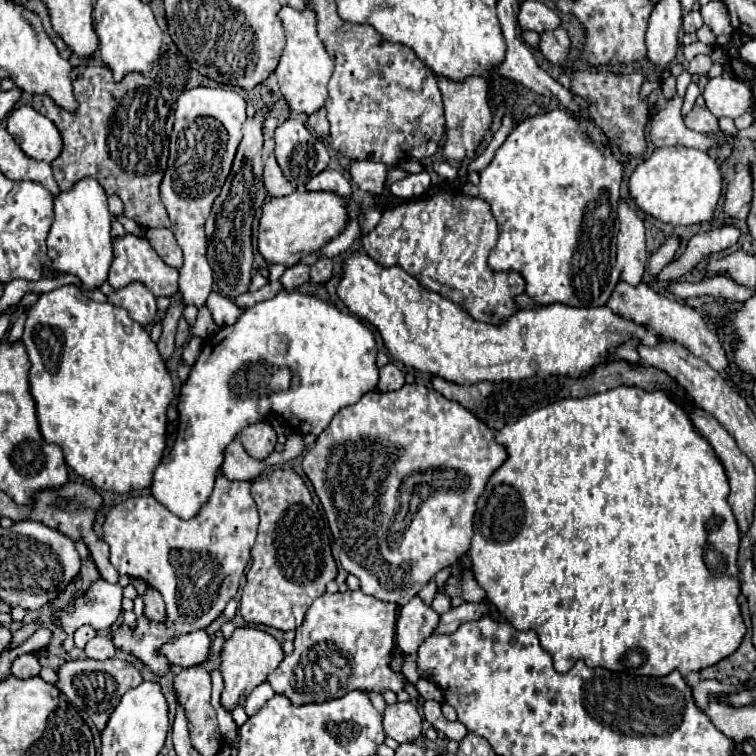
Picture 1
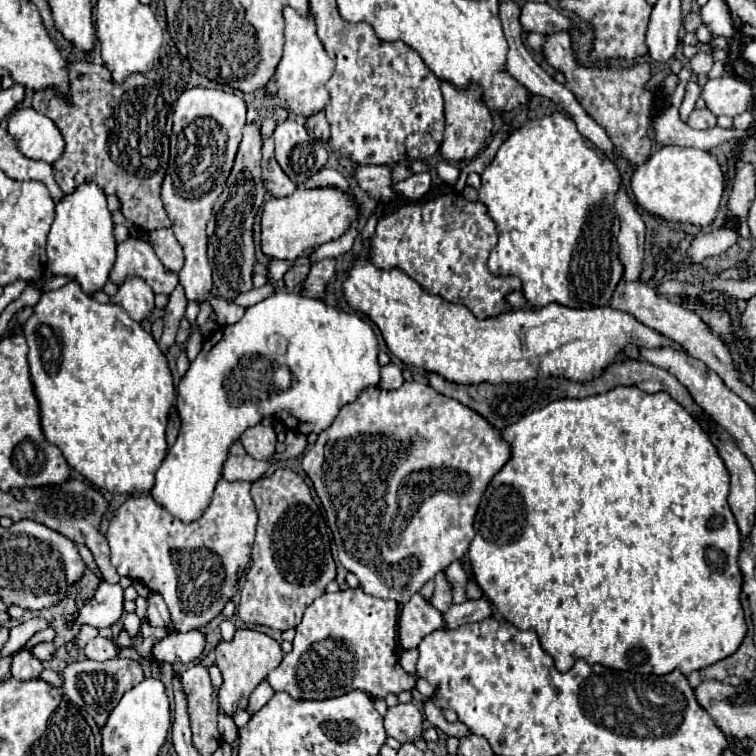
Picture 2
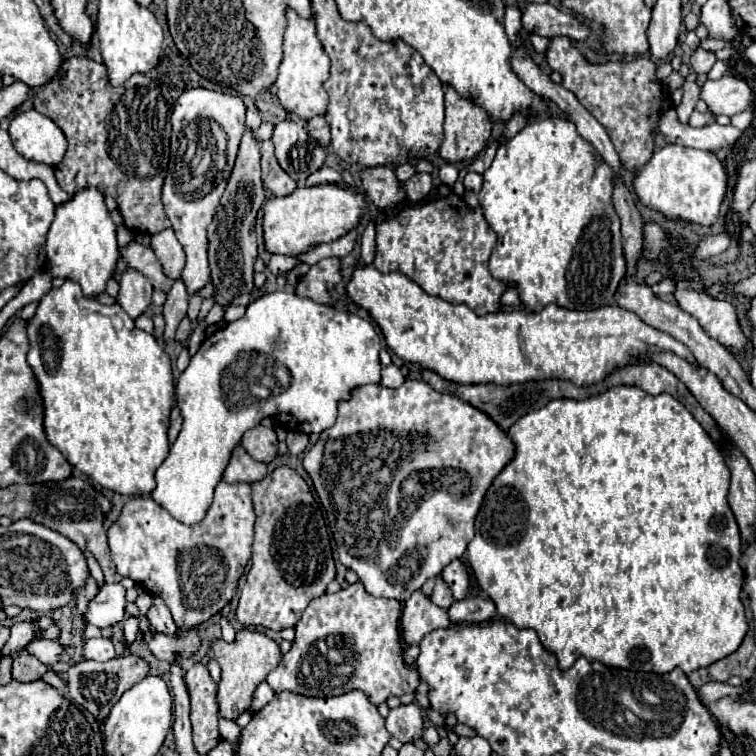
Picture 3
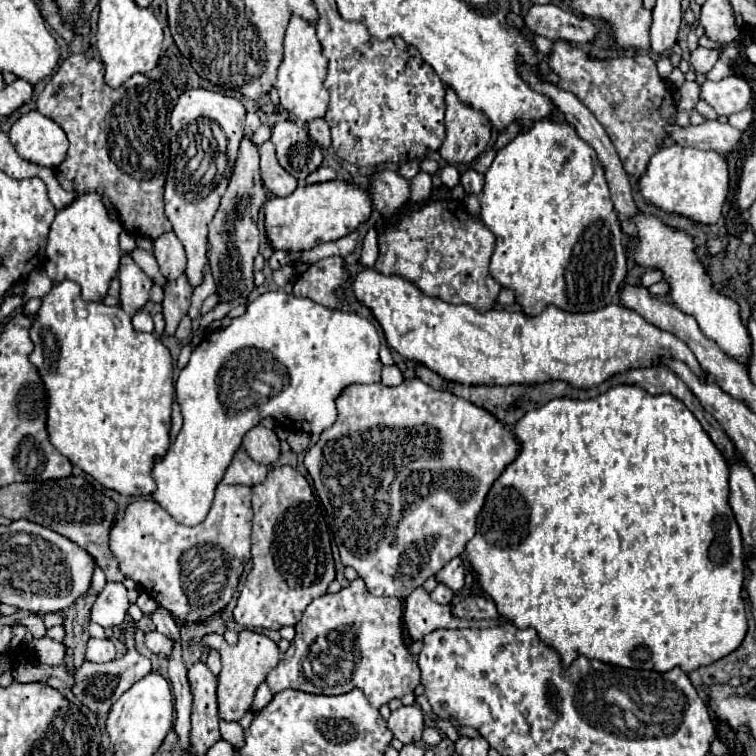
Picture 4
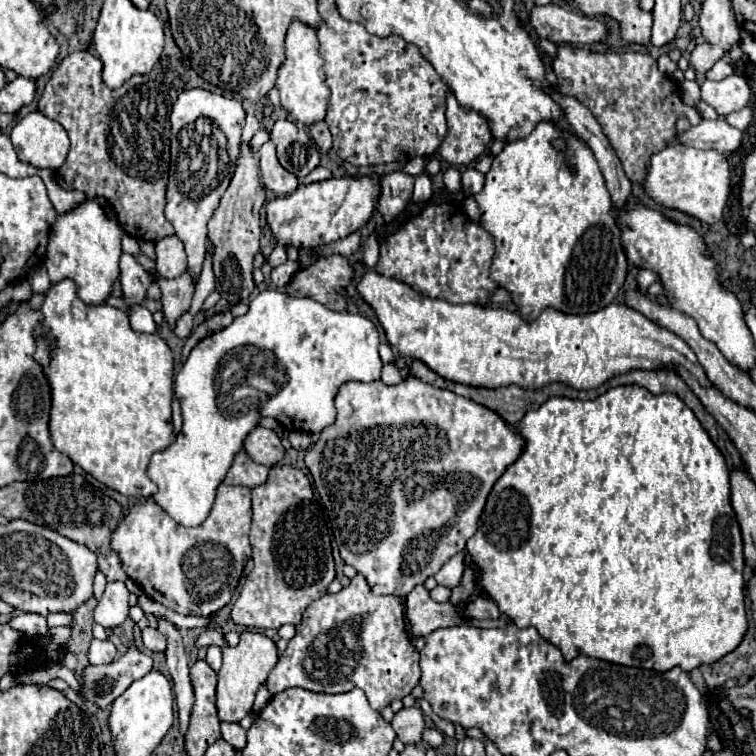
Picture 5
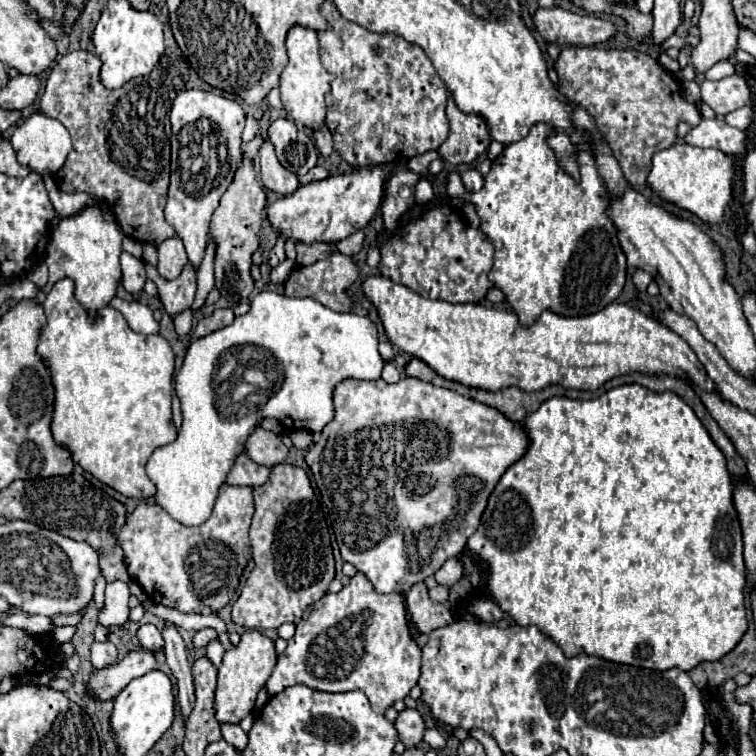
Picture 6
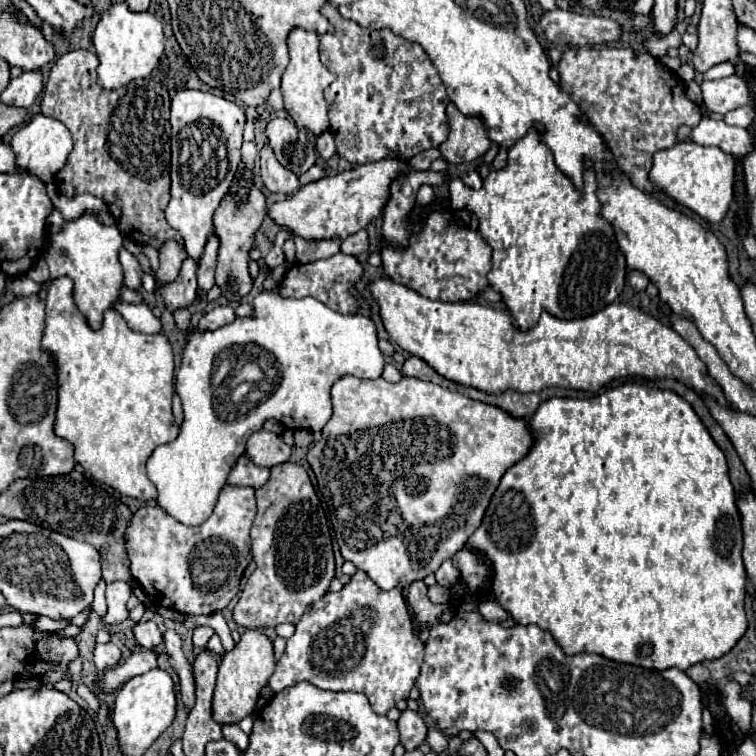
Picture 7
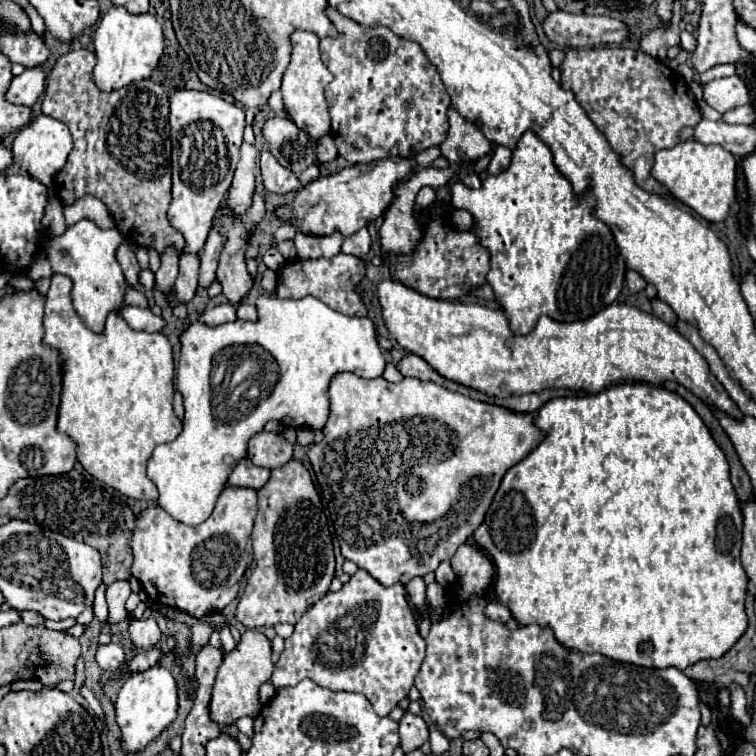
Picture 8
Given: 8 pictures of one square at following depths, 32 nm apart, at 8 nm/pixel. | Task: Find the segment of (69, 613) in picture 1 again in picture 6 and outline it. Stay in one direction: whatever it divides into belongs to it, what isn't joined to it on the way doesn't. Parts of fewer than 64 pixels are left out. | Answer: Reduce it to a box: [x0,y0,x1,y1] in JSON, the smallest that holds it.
[98,582,128,626]

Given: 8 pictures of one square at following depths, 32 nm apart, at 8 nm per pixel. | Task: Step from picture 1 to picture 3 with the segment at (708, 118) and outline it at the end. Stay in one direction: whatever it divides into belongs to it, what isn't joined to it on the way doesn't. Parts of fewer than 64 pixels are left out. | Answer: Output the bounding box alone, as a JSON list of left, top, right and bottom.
[690,110,714,128]

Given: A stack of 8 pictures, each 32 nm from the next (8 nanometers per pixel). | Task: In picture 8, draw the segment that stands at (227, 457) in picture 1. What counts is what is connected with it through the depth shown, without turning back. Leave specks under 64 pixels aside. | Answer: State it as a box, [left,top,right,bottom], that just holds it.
[228,458,270,488]

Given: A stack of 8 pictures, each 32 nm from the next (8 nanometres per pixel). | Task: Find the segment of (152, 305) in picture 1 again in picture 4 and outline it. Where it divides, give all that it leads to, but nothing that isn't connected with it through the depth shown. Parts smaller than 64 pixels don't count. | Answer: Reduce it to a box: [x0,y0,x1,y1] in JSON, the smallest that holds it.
[118,256,152,316]

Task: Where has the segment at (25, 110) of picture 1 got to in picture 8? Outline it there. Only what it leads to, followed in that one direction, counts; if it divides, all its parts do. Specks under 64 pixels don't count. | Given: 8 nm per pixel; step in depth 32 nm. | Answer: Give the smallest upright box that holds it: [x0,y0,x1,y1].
[12,116,72,186]

